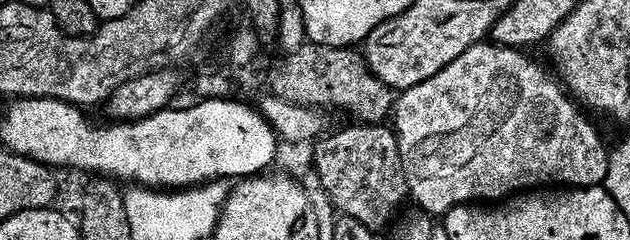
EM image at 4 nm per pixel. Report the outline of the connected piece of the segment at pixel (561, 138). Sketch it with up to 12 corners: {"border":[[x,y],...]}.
{"border":[[476,43],[404,92],[429,217],[602,186],[609,151],[526,52]]}

